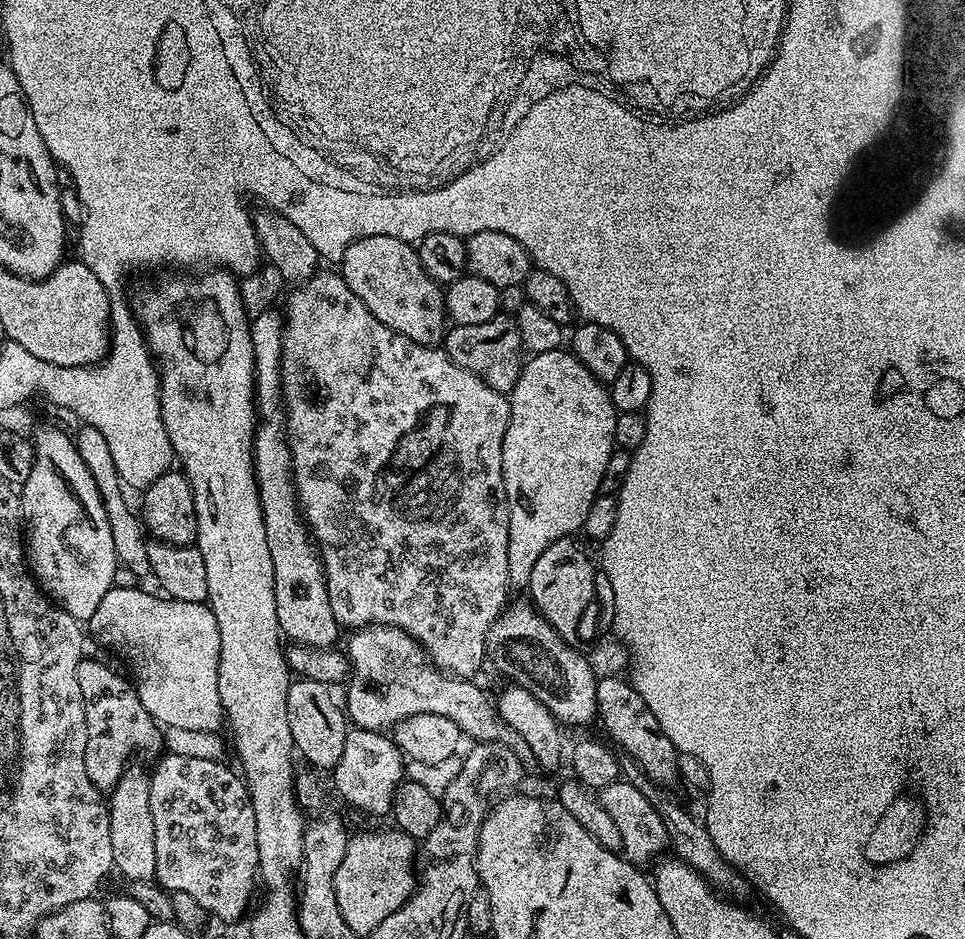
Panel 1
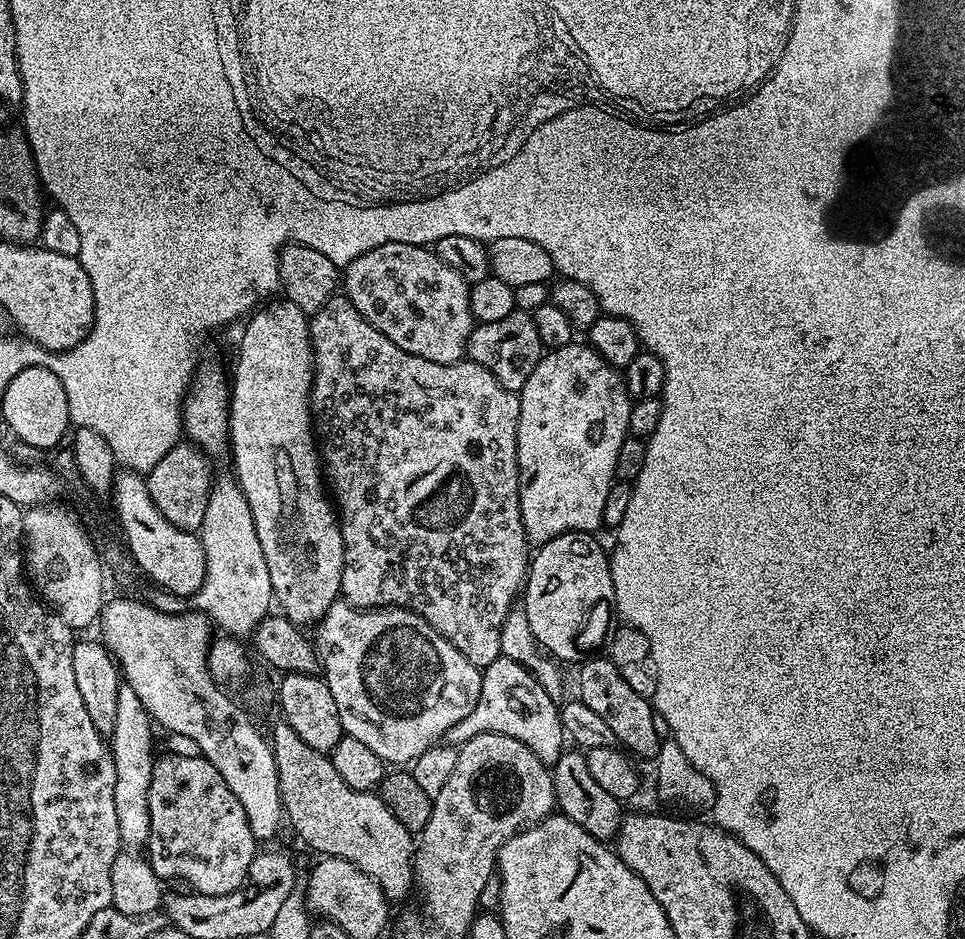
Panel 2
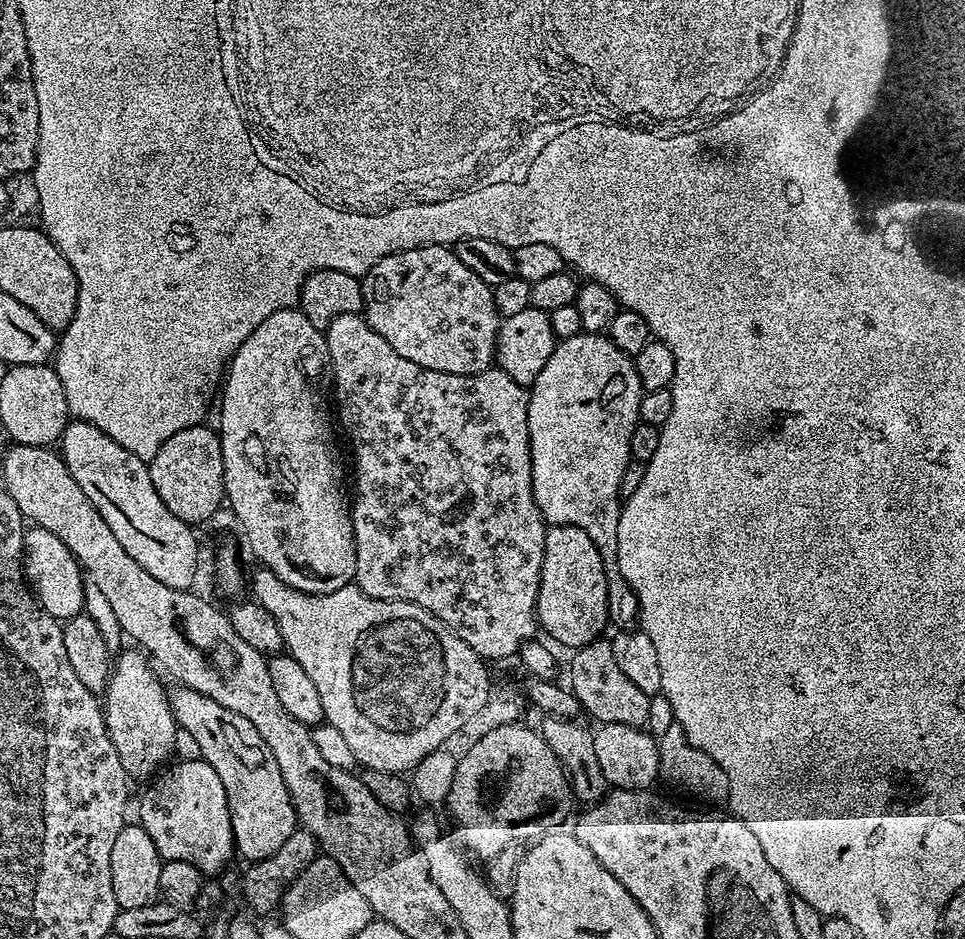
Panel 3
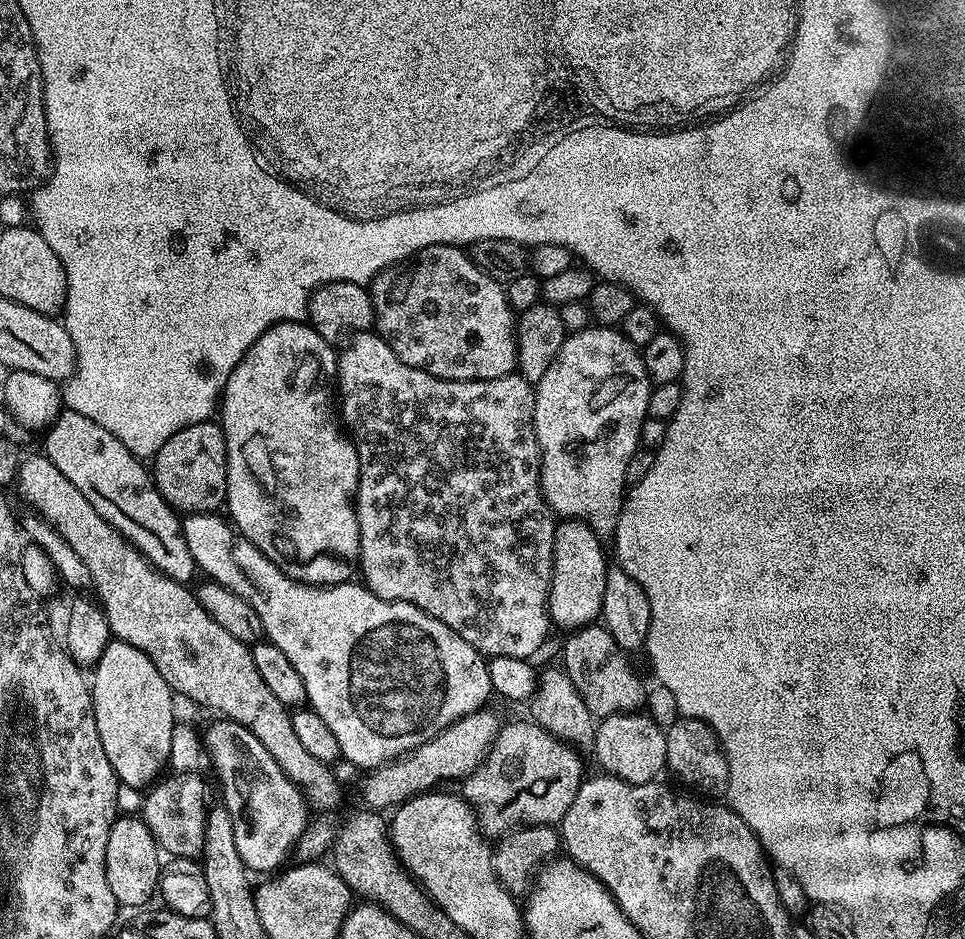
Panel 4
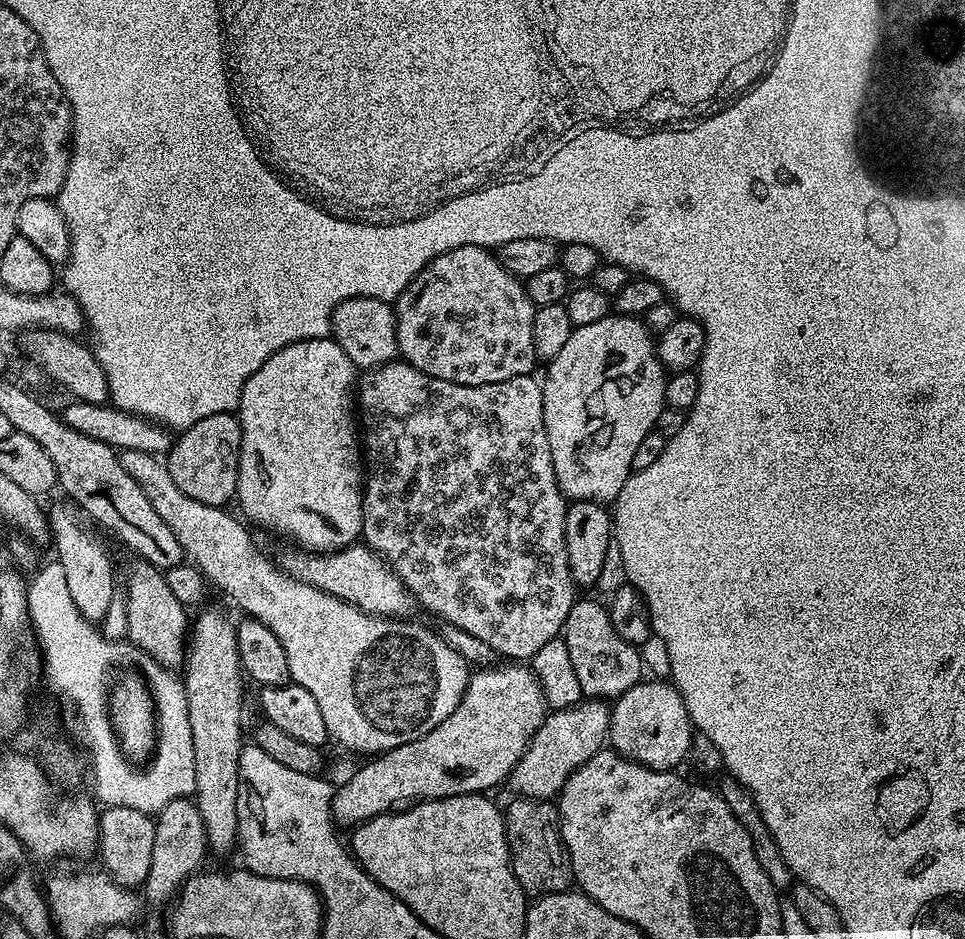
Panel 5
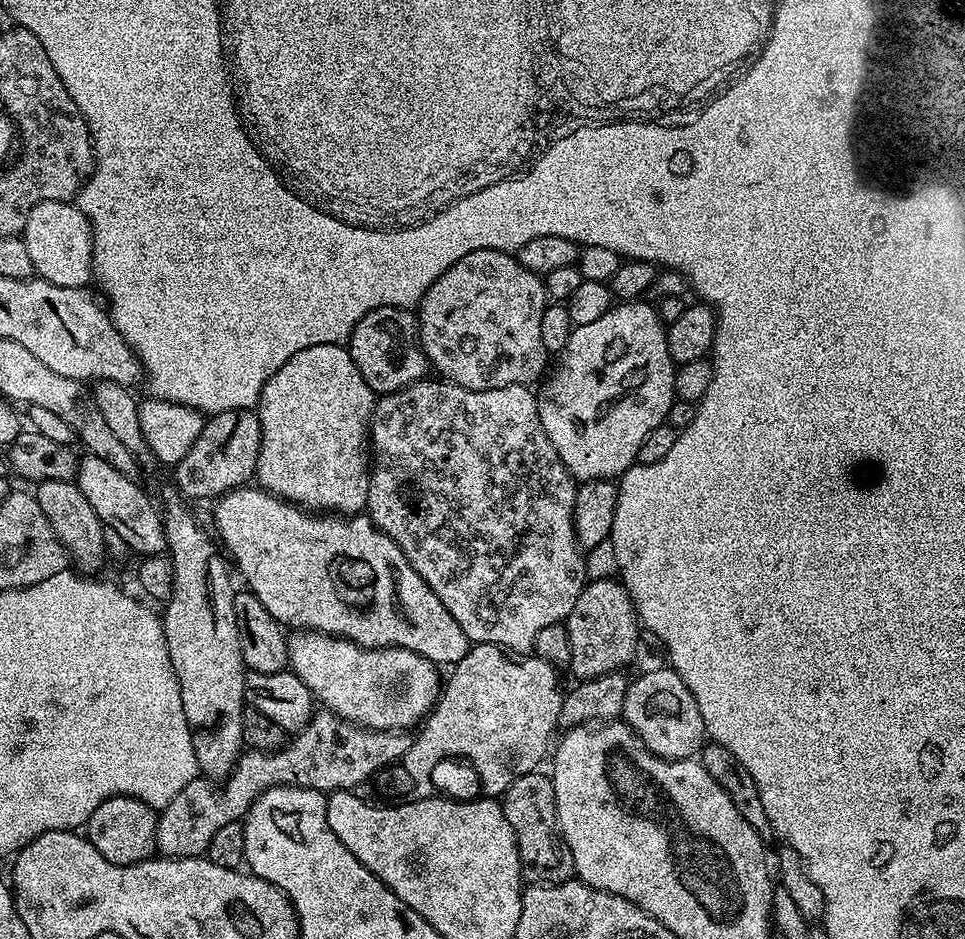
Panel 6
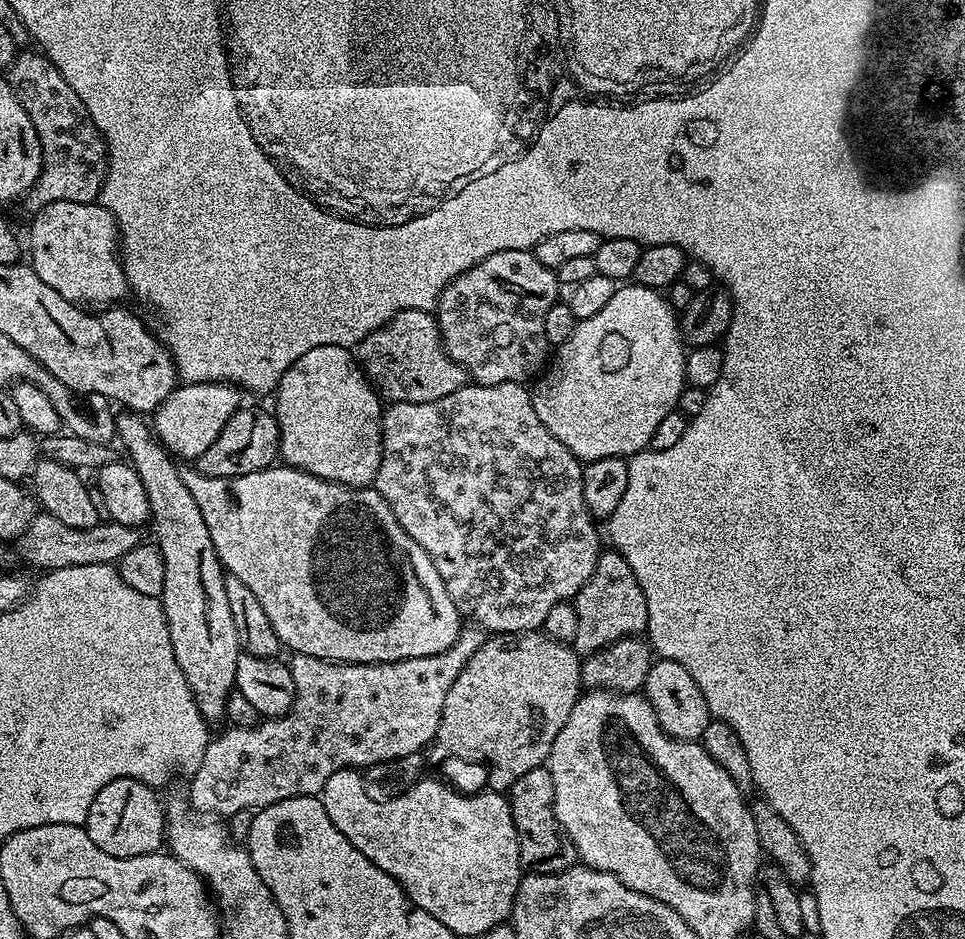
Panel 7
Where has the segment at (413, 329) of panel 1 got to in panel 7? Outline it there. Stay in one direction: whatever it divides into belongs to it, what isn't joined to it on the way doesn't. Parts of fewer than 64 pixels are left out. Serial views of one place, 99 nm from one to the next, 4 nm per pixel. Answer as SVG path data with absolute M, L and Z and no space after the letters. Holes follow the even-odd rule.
M519 248L490 254L490 258L451 280L438 298L434 315L444 349L475 383L531 381L550 356L546 313L561 299L560 291L562 285L555 271L542 266L535 251Z

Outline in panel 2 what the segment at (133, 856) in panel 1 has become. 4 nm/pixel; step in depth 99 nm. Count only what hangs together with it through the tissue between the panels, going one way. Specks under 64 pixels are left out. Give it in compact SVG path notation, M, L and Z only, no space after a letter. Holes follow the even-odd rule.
M121 683L118 690L116 725L110 733L110 751L114 762L114 810L118 813L121 845L128 850L143 849L150 834L148 791L154 763L152 728L154 729L154 721L142 702L138 702L138 694L134 694L129 684Z

